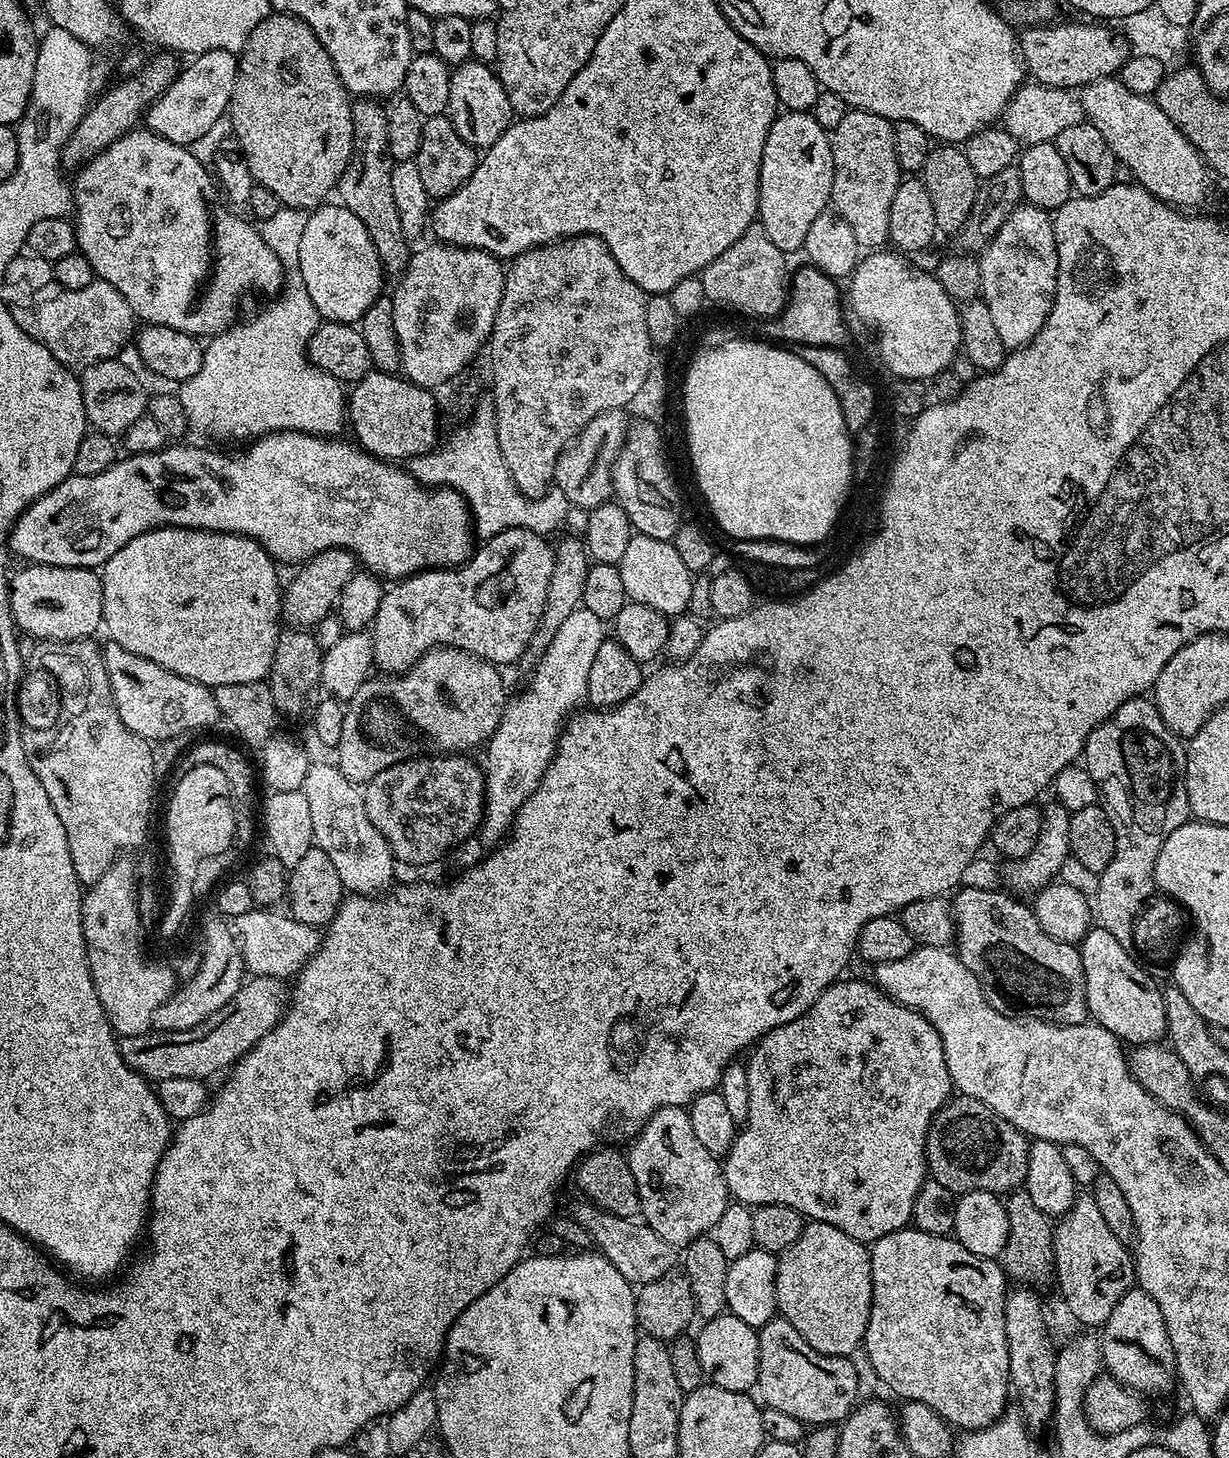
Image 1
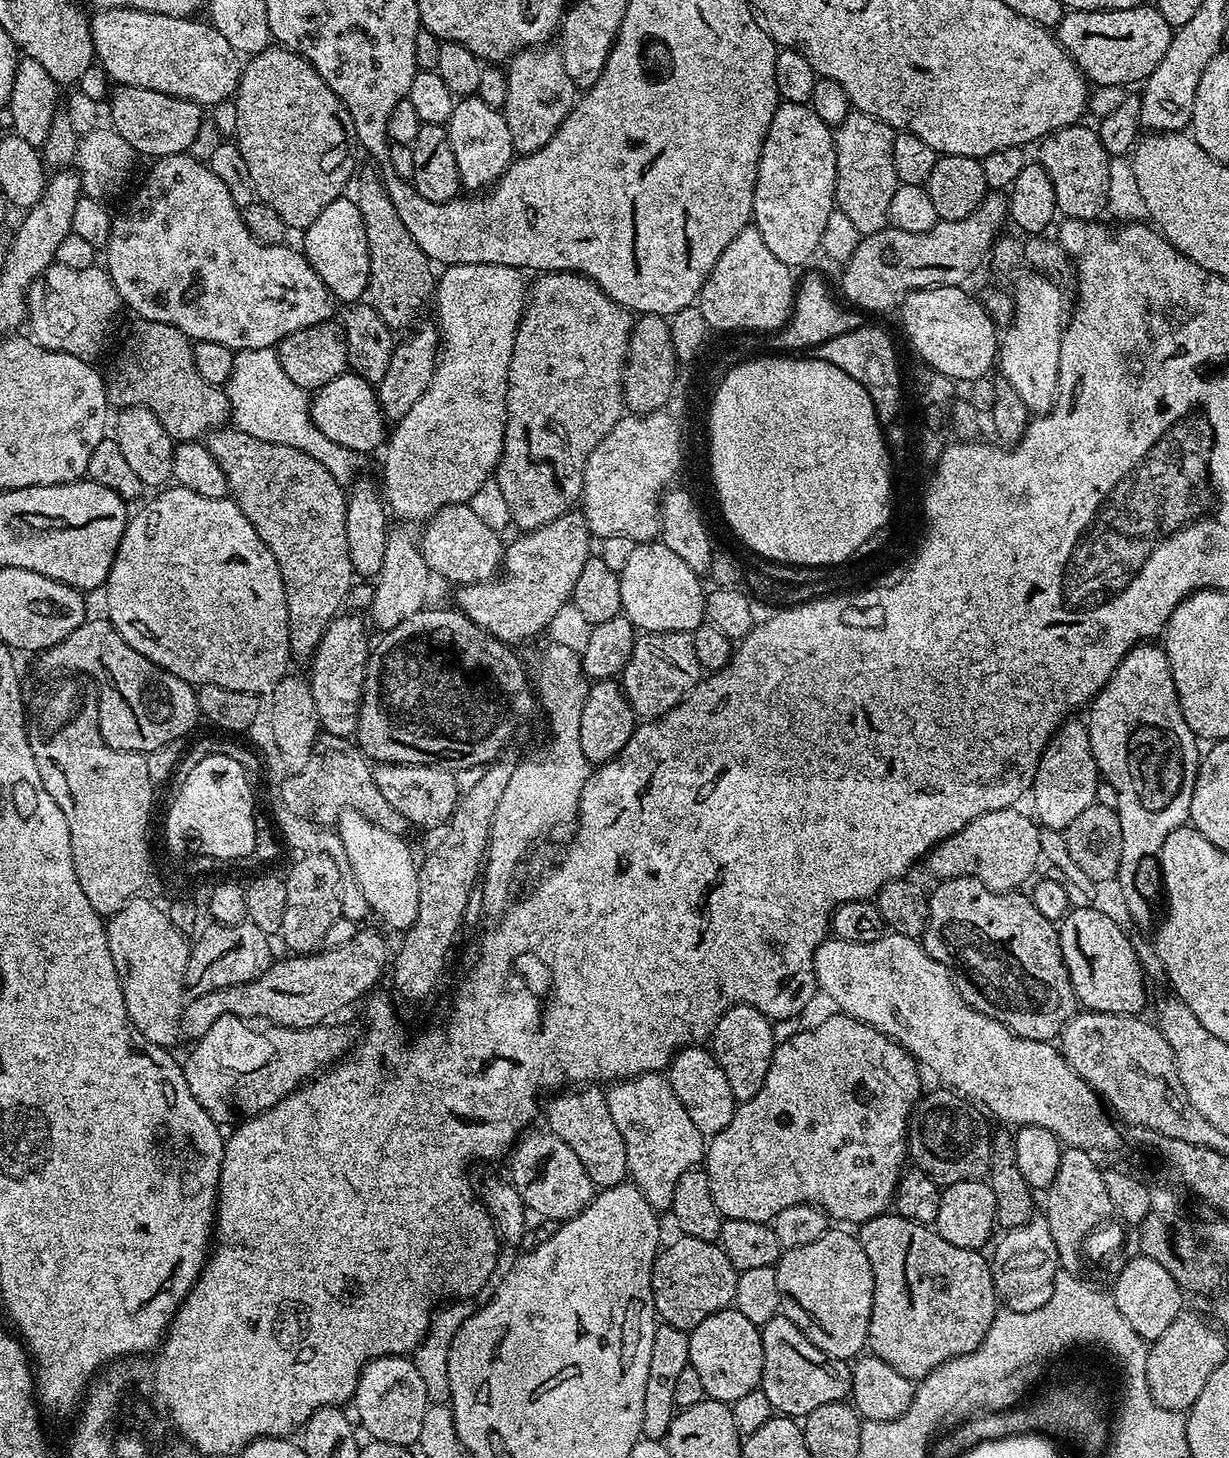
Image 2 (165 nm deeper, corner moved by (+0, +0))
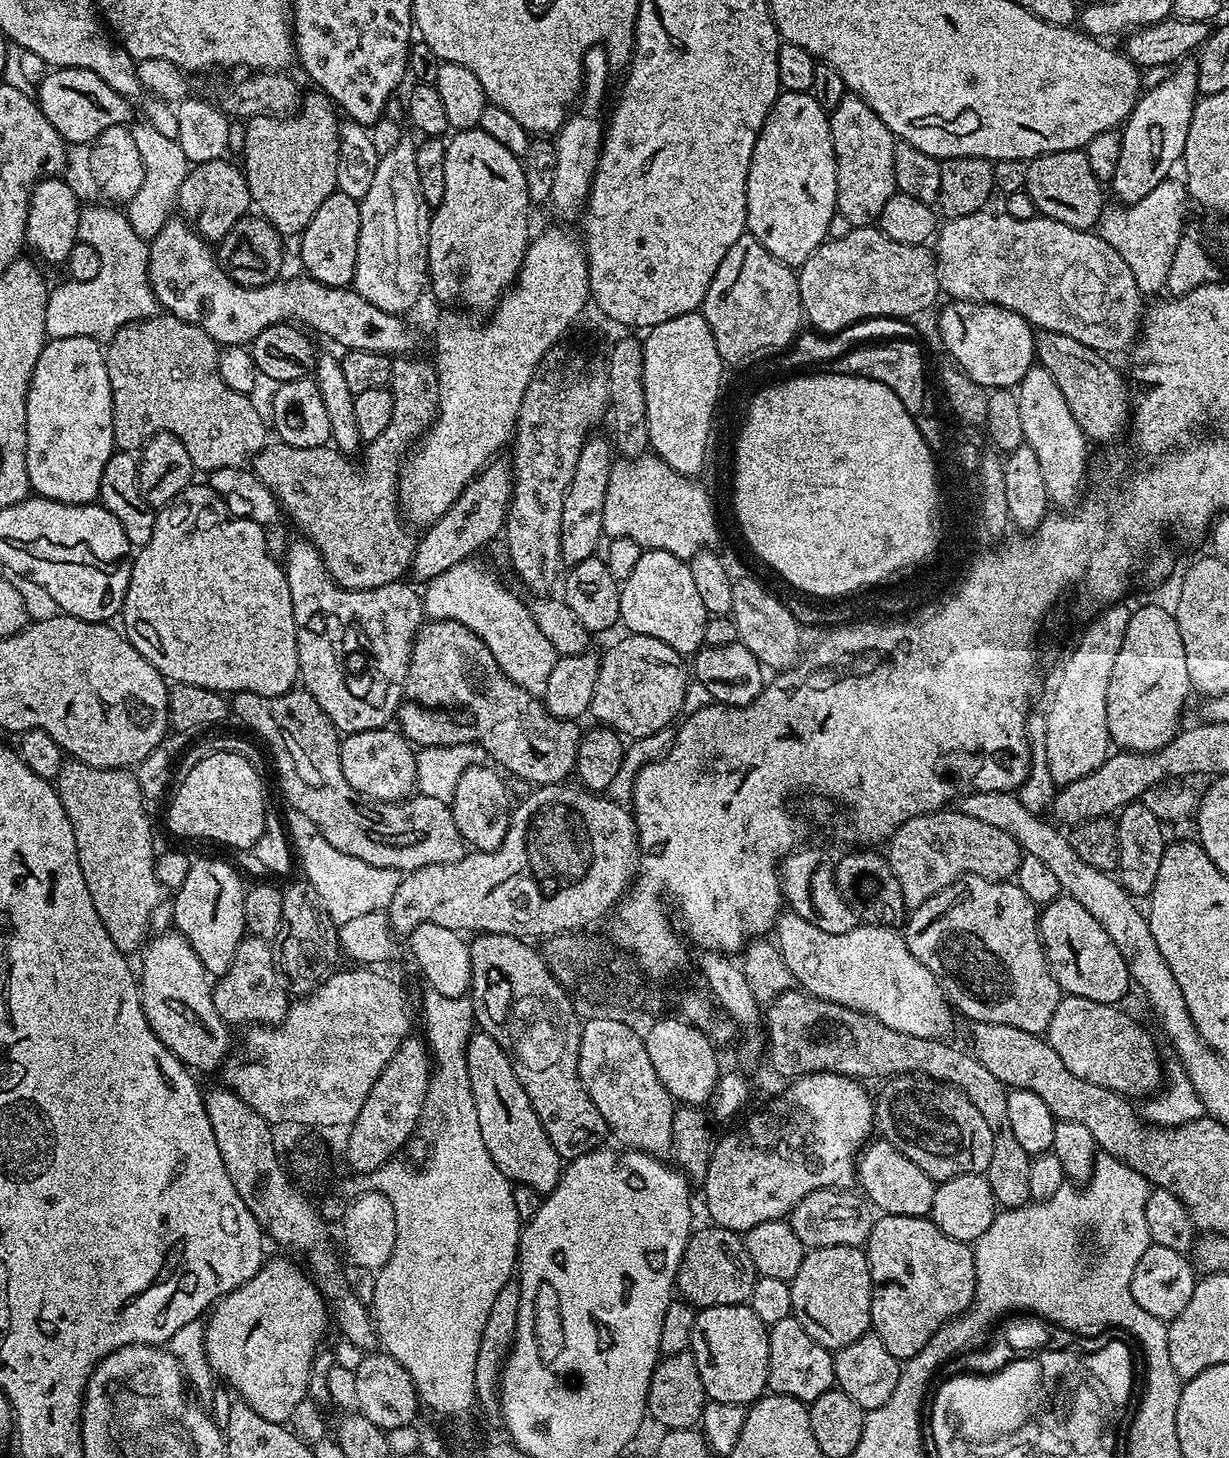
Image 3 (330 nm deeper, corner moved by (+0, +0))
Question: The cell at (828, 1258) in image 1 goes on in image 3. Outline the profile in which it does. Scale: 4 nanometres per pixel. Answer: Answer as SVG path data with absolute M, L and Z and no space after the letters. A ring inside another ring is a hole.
M826 1246L805 1251L802 1266L798 1266L798 1274L790 1281L790 1302L792 1315L823 1348L839 1350L850 1346L850 1342L858 1342L872 1327L872 1275L868 1258L863 1247Z

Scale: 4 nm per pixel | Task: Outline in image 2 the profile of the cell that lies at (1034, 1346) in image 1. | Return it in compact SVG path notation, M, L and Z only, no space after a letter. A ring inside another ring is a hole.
M1033 1215L1028 1223L1009 1228L1003 1235L1000 1241L995 1241L996 1249L990 1252L999 1303L1009 1312L1029 1312L1038 1310L1038 1306L1046 1306L1046 1302L1050 1302L1050 1294L1054 1294L1054 1282L1061 1271L1058 1246L1054 1246L1054 1234L1050 1234L1047 1217Z

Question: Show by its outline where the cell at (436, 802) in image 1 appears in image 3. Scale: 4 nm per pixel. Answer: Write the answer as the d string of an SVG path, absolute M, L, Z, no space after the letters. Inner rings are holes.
M392 726L350 732L340 741L340 761L346 782L372 800L400 802L413 795L417 787L416 755L413 745Z

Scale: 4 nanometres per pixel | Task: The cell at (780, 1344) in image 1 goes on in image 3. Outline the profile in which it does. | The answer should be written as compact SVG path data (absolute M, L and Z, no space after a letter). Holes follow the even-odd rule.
M787 1316L782 1318L782 1322L770 1325L768 1345L770 1346L767 1387L769 1393L811 1402L822 1398L822 1394L826 1394L835 1385L833 1353L818 1342L814 1342L814 1338L810 1338L810 1334L802 1330L795 1316Z

